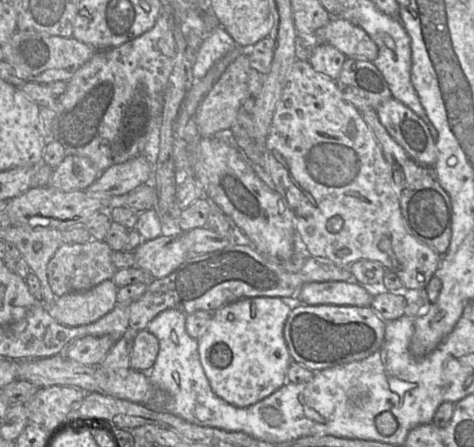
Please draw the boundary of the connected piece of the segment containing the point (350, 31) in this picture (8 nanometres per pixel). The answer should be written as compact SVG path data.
M331 17L329 22L315 32L318 43L330 44L346 57L374 61L378 47L358 25L343 17Z

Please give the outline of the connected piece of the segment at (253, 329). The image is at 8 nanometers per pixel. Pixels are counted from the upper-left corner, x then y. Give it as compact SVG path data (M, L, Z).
M279 297L244 298L213 312L208 329L197 341L201 364L218 397L245 408L287 382L292 358L284 338L284 325L290 312L291 308Z

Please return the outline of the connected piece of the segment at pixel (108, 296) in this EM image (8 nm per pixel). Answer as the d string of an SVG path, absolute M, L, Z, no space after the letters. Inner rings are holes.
M112 279L105 280L87 291L69 293L56 298L54 304L45 306L45 309L62 325L69 327L87 325L99 320L116 306L118 288Z

